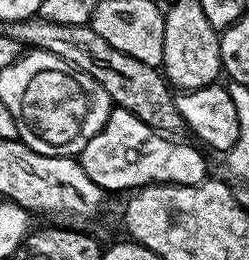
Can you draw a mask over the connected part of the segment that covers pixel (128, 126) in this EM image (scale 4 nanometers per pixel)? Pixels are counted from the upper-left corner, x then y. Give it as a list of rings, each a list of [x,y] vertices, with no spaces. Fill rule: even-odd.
[[[114,108],[104,127],[83,147],[79,160],[87,179],[91,179],[91,183],[95,183],[103,191],[109,189],[132,191],[141,189],[145,185],[203,184],[211,173],[208,163],[205,162],[206,154],[196,144],[184,145],[177,140],[181,139],[170,139],[168,136],[156,133],[154,129],[147,127],[147,123],[143,123],[143,119],[131,115],[131,111]]]

